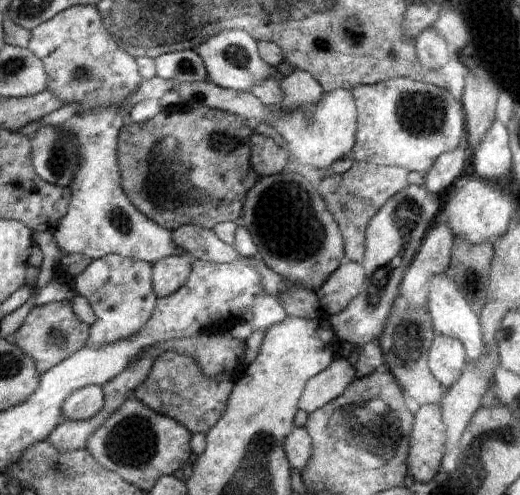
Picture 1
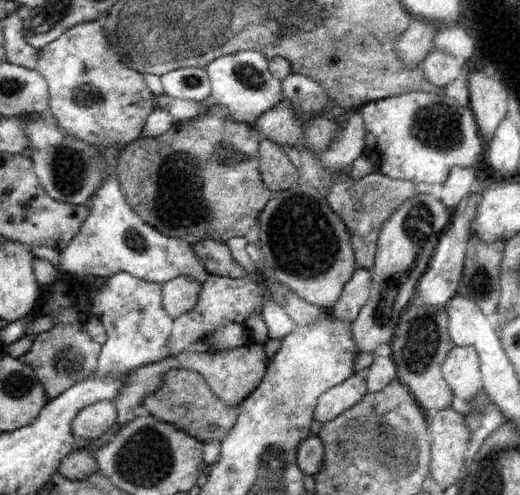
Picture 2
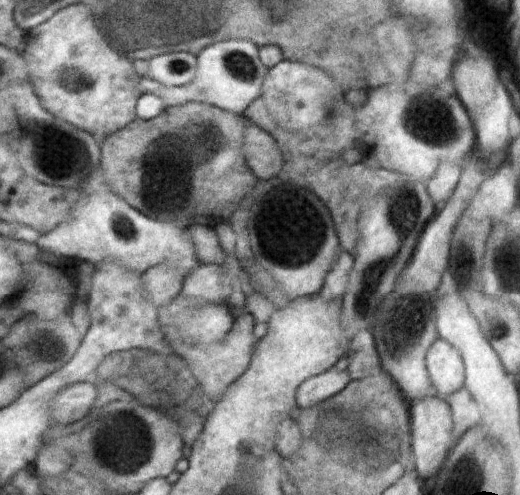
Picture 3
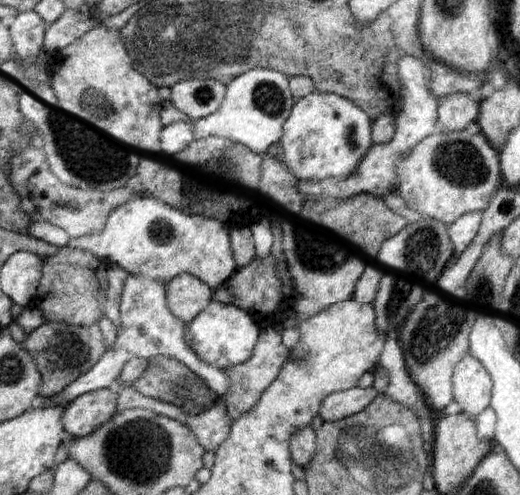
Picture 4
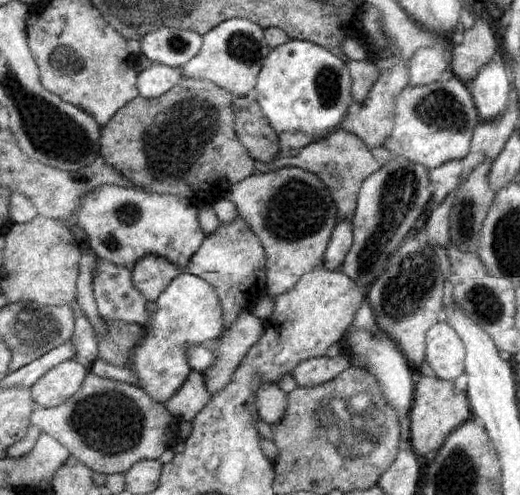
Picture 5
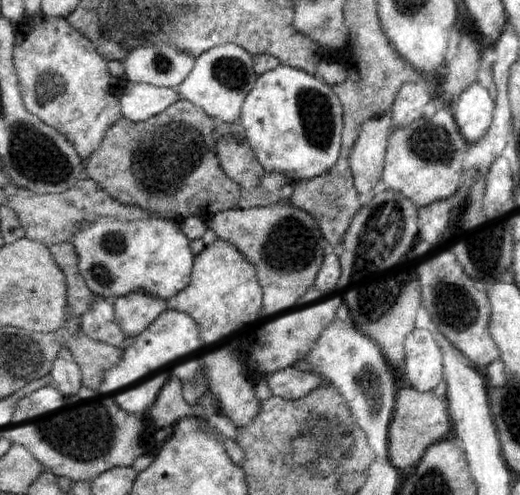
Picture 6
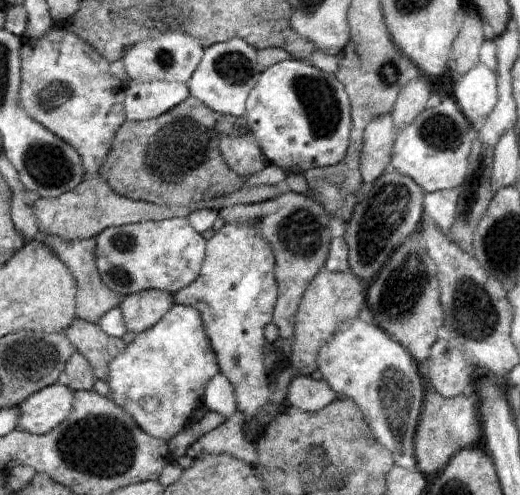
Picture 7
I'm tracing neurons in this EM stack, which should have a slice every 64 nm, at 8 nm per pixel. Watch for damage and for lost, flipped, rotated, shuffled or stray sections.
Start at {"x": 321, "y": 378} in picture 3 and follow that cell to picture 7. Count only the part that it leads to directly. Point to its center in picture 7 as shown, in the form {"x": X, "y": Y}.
{"x": 311, "y": 395}

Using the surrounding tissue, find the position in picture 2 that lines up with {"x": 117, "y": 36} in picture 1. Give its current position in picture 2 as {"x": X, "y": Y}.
{"x": 126, "y": 53}

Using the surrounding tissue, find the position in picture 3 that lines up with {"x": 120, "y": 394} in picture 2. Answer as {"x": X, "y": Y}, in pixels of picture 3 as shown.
{"x": 103, "y": 377}

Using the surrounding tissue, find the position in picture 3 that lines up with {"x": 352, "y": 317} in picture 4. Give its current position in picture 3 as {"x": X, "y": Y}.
{"x": 321, "y": 307}

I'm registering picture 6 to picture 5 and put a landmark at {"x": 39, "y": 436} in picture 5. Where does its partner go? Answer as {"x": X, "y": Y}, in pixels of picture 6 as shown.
{"x": 14, "y": 438}

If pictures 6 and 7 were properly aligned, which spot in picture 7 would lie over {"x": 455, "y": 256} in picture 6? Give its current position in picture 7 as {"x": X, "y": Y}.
{"x": 478, "y": 267}

